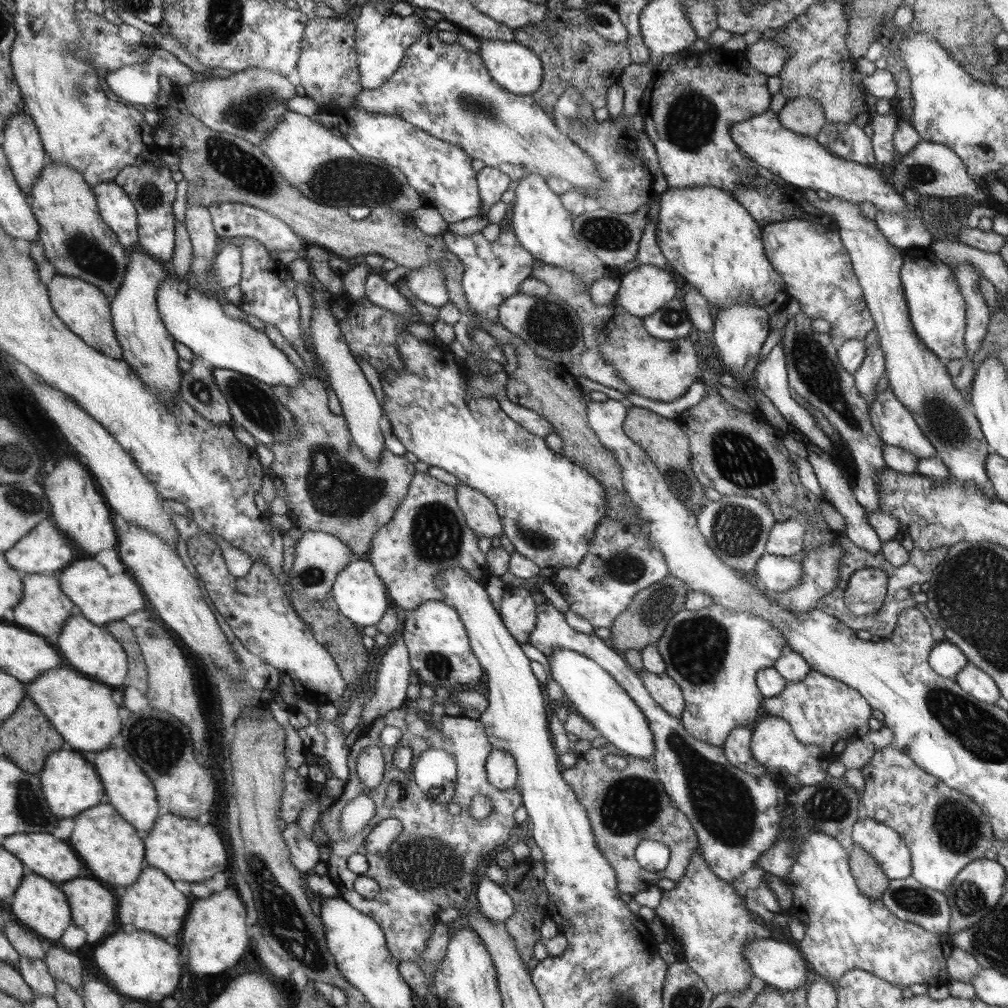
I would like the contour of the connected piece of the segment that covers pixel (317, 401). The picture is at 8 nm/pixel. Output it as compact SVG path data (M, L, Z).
M305 373L301 383L294 388L284 385L271 386L276 398L292 413L295 426L299 430L297 439L290 439L271 446L273 461L267 475L274 483L276 494L288 507L288 515L298 525L312 531L326 532L338 537L352 549L352 553L361 557L371 548L376 532L391 523L400 504L407 498L411 480L415 475L414 465L404 457L383 450L379 463L374 463L355 444L351 429L344 415L336 415L328 407L328 392L318 376Z

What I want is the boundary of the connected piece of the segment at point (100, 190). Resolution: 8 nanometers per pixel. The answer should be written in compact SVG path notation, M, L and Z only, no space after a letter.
M115 181L100 183L92 190L98 197L103 220L117 234L120 244L129 248L137 245L139 224L136 224L135 203L127 191Z

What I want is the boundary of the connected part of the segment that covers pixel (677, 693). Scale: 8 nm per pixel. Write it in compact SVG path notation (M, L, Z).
M643 670L639 673L648 692L654 699L673 717L679 717L683 714L686 707L686 698L683 696L683 689L679 683L672 680L665 672L656 674Z

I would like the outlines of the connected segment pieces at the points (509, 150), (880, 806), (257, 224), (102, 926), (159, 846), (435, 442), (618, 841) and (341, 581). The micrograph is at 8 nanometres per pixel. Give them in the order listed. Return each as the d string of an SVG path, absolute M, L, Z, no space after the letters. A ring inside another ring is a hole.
M432 30L424 33L419 41L408 48L399 71L387 83L374 91L363 89L358 102L352 107L360 107L371 113L400 116L424 132L460 147L472 160L482 160L486 167L501 170L512 182L519 182L527 174L539 174L547 180L550 176L567 180L588 196L603 190L601 174L592 156L576 145L573 137L566 136L556 127L549 113L536 104L532 95L516 95L499 85L488 73L483 61L480 54L464 49L459 43L440 42L436 30Z
M888 745L876 751L861 770L865 779L861 800L866 806L868 818L888 825L902 837L911 852L911 875L920 884L942 893L949 891L956 875L972 860L984 857L984 852L991 848L993 828L980 805L922 769L907 753Z
M235 202L210 203L207 209L211 212L211 219L214 222L216 234L220 238L245 236L259 240L268 250L302 250L307 245L303 238L300 238L290 228L289 224L282 222L279 218L256 208L254 205L240 204Z
M79 878L59 884L71 905L71 917L87 934L88 944L98 942L118 930L116 898L96 880Z
M167 813L155 822L152 830L145 834L147 859L150 867L159 868L175 881L202 882L212 878L216 872L226 870L228 852L219 828L211 821L202 826L196 820Z
M406 331L397 338L397 347L405 362L405 367L401 368L401 370L389 372L381 381L385 393L385 416L388 418L386 423L390 427L392 434L396 435L402 441L406 450L413 452L418 457L418 460L426 462L429 466L444 468L446 472L454 474L460 483L467 484L470 488L479 490L480 493L484 493L484 496L494 502L495 508L499 512L500 521L503 522L504 535L508 537L514 545L514 551L524 556L524 558L528 558L531 562L534 562L536 567L542 569L541 573L549 573L564 567L576 567L580 565L584 557L587 556L588 548L593 542L592 539L594 539L598 525L600 525L600 522L607 516L607 500L606 490L604 490L603 487L604 484L596 477L593 477L583 466L577 465L575 461L571 461L563 454L552 451L548 447L544 437L536 436L535 433L528 432L518 421L512 420L512 417L503 411L498 398L494 396L472 398L469 396L469 394L467 394L467 388L465 387L466 374L462 374L460 366L454 362L455 358L450 356L450 352L448 352L448 362L446 362L446 352L444 352L444 350L438 350L438 347L430 348L428 343L420 342L412 333Z
M606 743L599 748L590 747L577 757L574 766L564 767L563 778L587 809L596 844L615 869L620 892L633 895L648 889L661 878L669 878L676 883L683 878L691 856L699 850L699 837L686 813L668 796L652 761L633 757L616 745ZM608 754L623 756L628 765L623 770L610 770L603 763ZM642 840L656 840L668 846L670 860L664 870L652 872L635 859L635 848Z
M358 560L348 564L346 568L336 577L335 586L330 593L339 608L339 611L346 617L350 618L354 624L364 628L374 626L382 622L382 616L388 608L388 593L383 579L378 573L374 572L371 562Z

